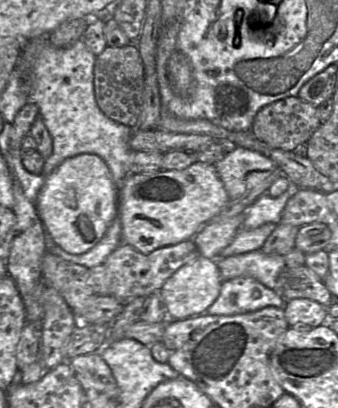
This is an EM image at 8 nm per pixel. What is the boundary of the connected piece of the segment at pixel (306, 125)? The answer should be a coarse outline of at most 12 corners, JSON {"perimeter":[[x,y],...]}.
{"perimeter":[[291,96],[261,108],[252,132],[270,148],[304,146],[321,123]]}

